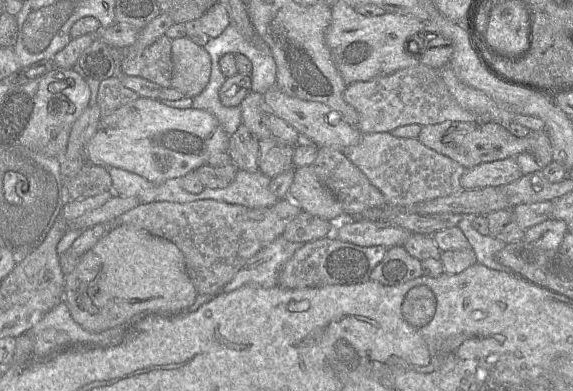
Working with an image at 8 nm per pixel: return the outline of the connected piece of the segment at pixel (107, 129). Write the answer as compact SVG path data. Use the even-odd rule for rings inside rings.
M140 96L102 117L87 147L87 162L121 168L162 184L208 163L215 154L228 153L229 138L216 117L202 109L178 109L156 98Z

